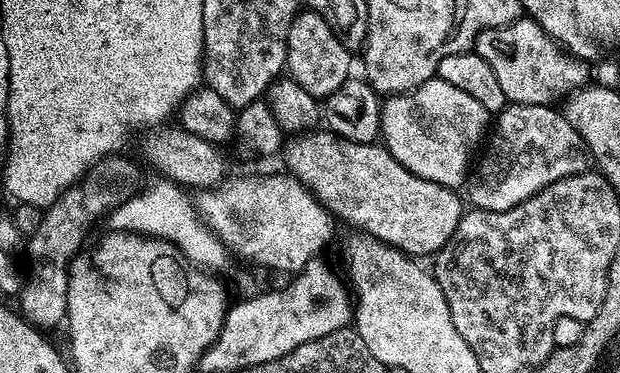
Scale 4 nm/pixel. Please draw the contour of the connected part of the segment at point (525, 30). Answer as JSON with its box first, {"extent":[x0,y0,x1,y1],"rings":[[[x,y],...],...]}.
{"extent":[472,16,588,106],"rings":[[[520,16],[507,26],[493,26],[481,30],[472,43],[472,50],[492,68],[507,103],[516,106],[545,106],[554,100],[554,94],[564,96],[577,87],[587,85],[588,82],[587,63],[567,54],[553,39],[547,37],[540,24],[536,24],[528,16]]]}

